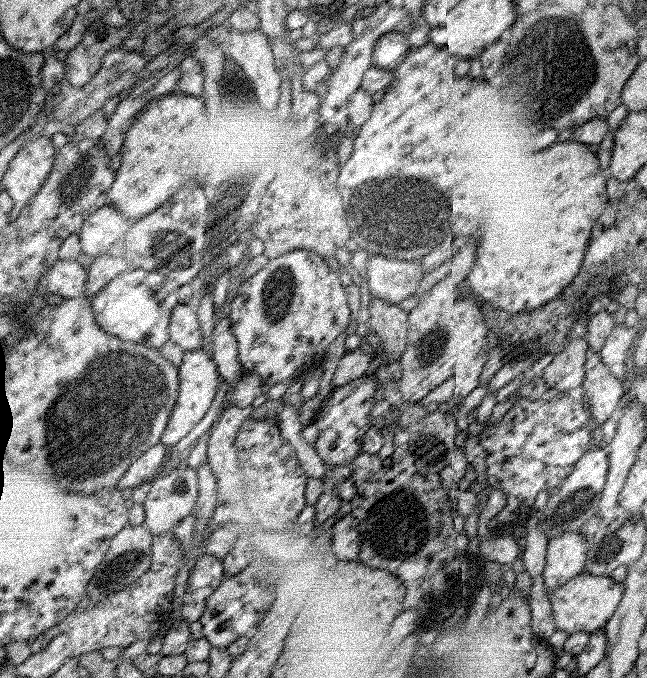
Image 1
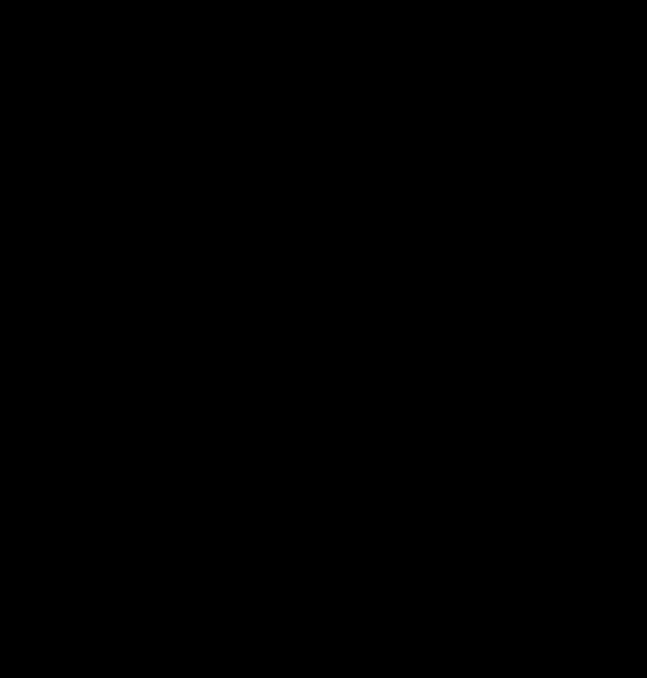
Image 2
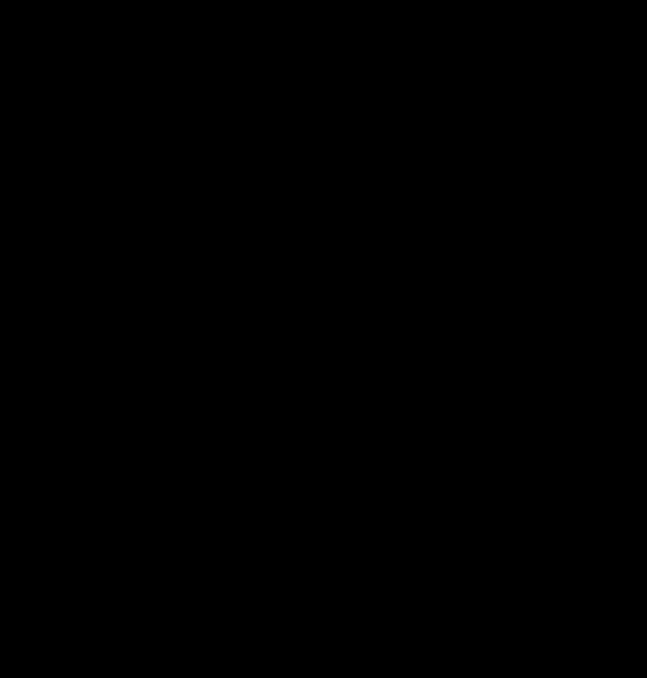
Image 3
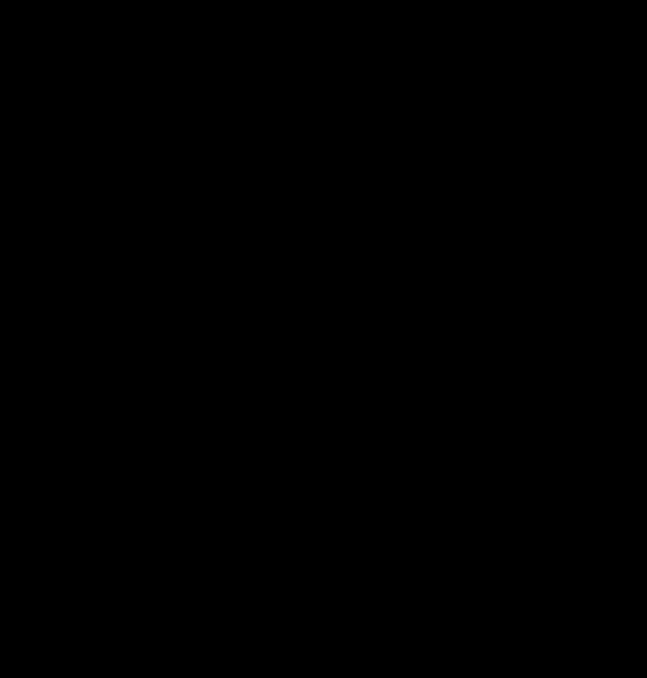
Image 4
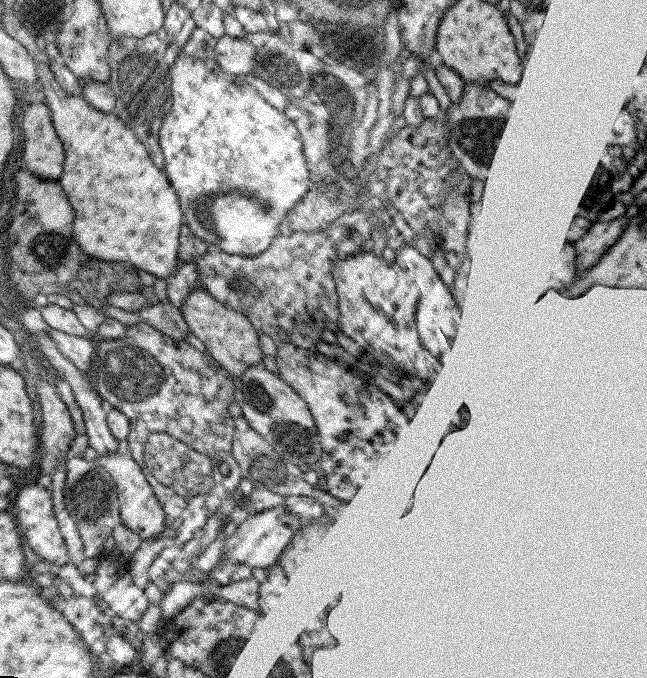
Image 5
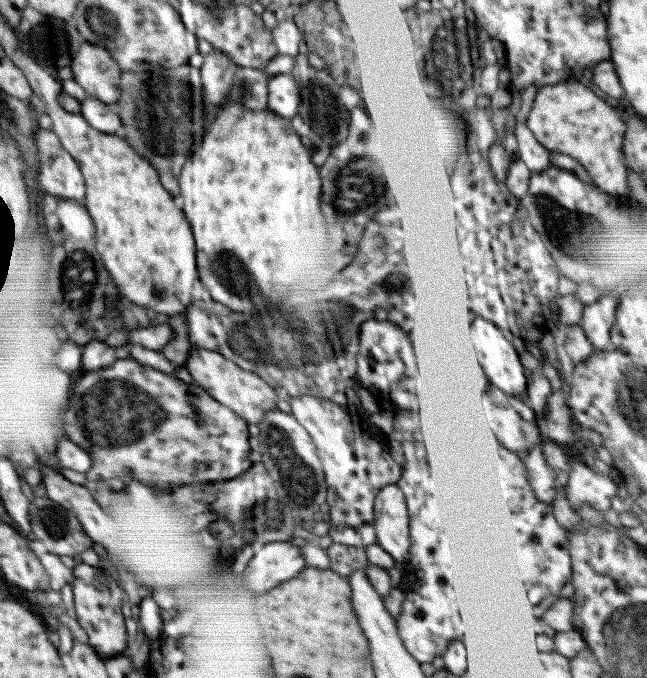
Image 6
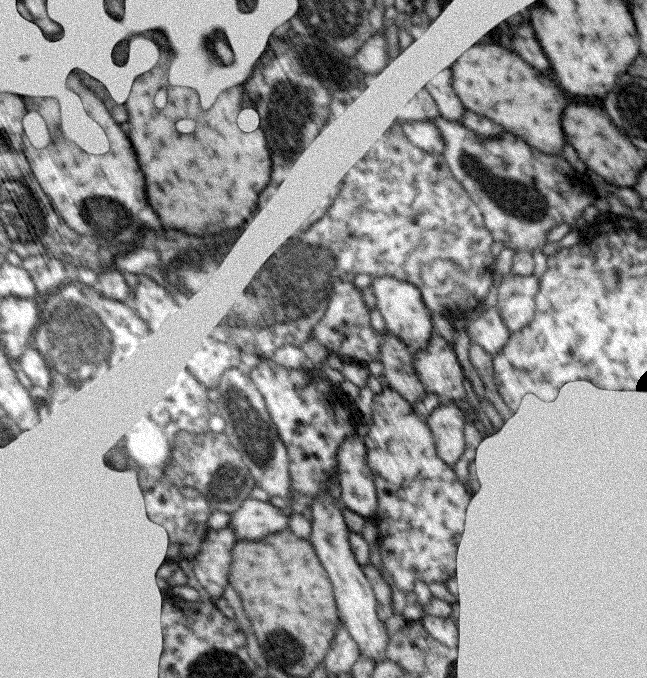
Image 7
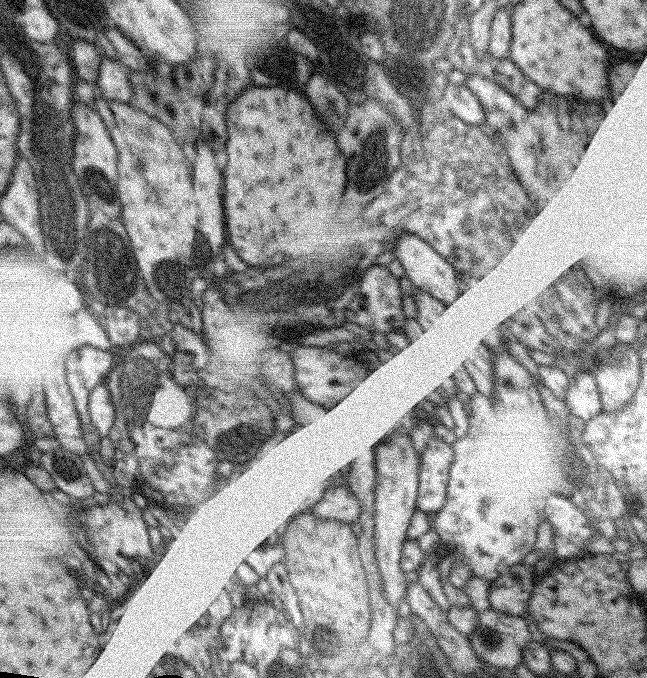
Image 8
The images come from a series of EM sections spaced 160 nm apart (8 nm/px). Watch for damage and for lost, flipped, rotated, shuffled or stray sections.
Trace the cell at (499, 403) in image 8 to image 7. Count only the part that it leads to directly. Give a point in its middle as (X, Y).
(437, 366)

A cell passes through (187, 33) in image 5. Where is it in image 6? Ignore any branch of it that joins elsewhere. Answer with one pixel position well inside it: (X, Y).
(219, 73)

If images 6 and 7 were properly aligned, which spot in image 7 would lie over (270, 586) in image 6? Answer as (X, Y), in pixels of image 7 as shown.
(252, 548)

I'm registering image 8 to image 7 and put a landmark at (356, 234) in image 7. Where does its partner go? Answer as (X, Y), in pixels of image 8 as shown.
(401, 217)

